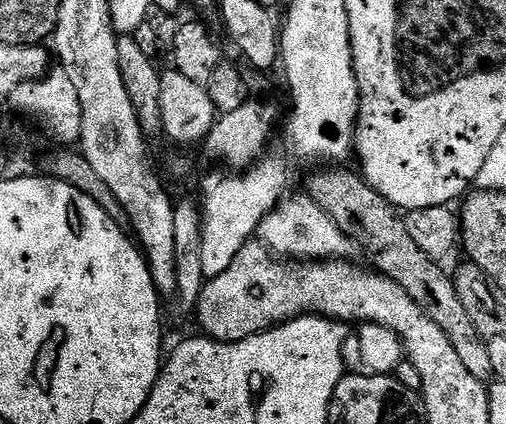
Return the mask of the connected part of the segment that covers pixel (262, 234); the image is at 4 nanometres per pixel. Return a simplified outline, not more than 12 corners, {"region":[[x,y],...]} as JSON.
{"region":[[300,193],[257,232],[276,256],[346,260],[353,251],[331,218]]}

